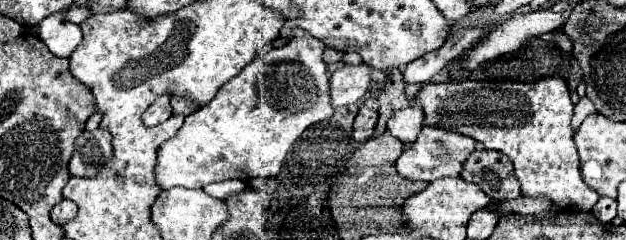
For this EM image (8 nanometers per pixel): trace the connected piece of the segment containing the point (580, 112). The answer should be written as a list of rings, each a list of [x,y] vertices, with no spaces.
[[[584,96],[584,98],[580,98],[580,102],[574,106],[574,118],[572,118],[572,128],[576,130],[580,124],[582,124],[582,120],[588,116],[588,114],[594,114],[596,112],[596,108],[594,108],[594,104]]]

